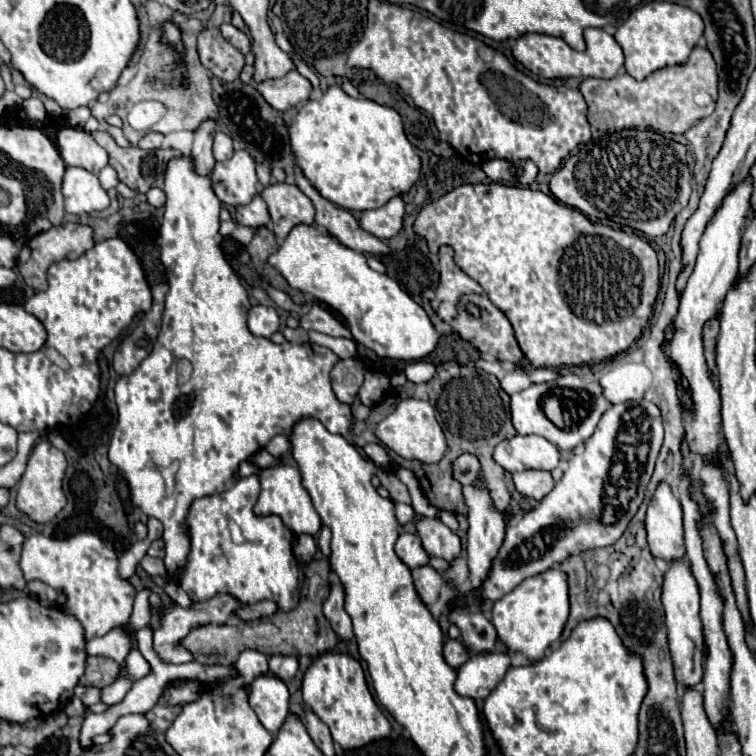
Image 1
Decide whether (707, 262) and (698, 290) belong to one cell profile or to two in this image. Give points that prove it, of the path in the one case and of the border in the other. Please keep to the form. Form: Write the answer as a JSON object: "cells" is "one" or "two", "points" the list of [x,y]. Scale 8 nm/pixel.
{"cells":"one","points":[[698,276]]}

